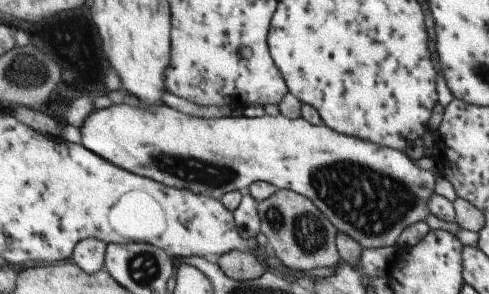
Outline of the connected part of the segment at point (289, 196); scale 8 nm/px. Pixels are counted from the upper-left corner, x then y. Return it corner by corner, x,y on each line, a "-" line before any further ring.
278,190
272,197
258,205
261,232
266,236
271,251
282,264
292,271
308,271
334,267
340,260
335,247
337,231
322,216
322,213
300,193
293,190

